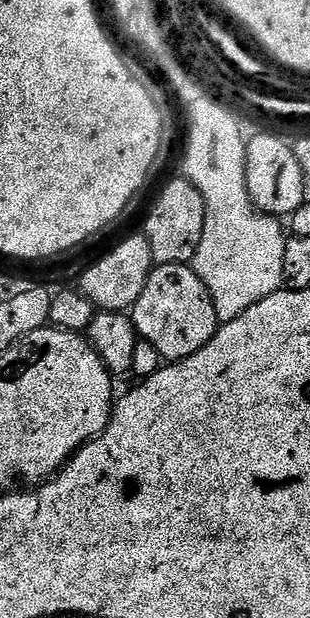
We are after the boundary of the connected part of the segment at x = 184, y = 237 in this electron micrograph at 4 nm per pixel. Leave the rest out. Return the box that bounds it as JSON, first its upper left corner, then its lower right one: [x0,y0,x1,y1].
[144,176,204,265]

